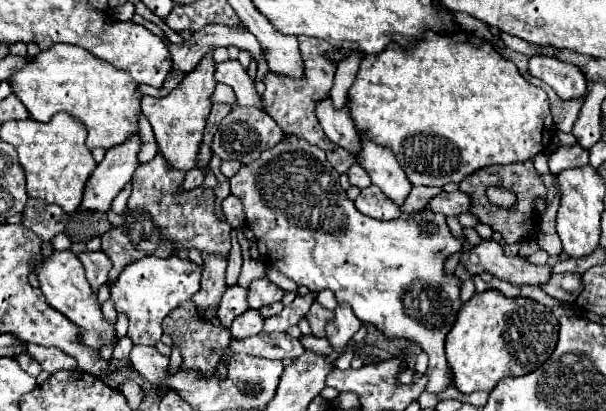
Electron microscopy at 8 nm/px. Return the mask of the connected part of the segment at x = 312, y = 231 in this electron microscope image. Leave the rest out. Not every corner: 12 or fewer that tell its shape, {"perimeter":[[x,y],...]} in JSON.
{"perimeter":[[284,136],[230,190],[266,262],[428,354],[462,248],[442,214],[364,216],[326,152]]}

